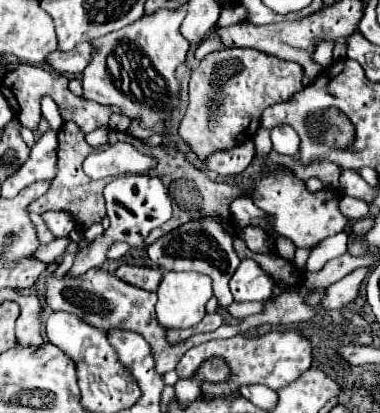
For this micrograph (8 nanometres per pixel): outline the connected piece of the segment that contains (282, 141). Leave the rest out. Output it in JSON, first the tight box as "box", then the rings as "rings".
{"box":[271,125,301,155],"rings":[[[287,125],[273,127],[271,141],[273,141],[273,149],[283,155],[295,155],[299,151],[299,143],[301,143],[297,131],[293,131],[293,127],[287,127]]]}

